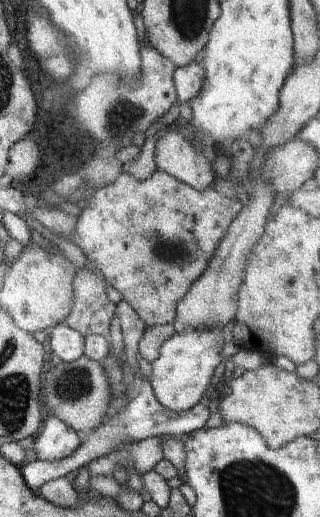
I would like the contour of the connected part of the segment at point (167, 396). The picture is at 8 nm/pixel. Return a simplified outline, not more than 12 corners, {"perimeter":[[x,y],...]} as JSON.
{"perimeter":[[223,327],[187,328],[152,363],[158,402],[197,405],[225,357]]}

